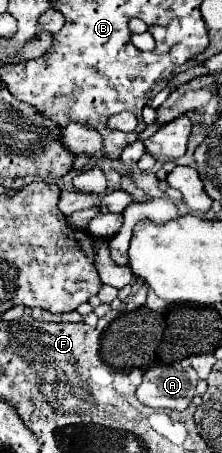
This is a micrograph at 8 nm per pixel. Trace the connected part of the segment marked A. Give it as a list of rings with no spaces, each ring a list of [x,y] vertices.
[[[182,361],[150,367],[136,389],[136,397],[152,409],[184,411],[196,395],[196,381],[196,371]]]

